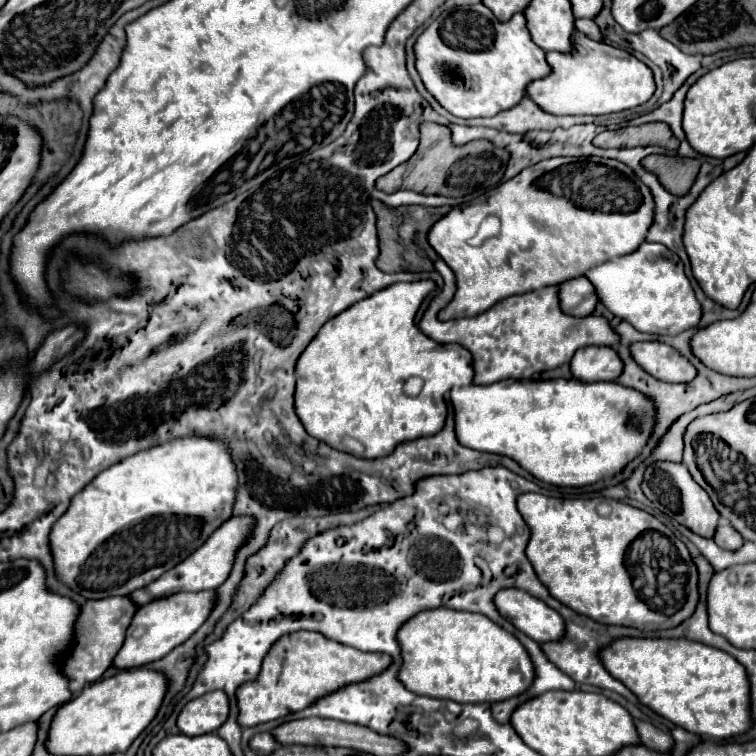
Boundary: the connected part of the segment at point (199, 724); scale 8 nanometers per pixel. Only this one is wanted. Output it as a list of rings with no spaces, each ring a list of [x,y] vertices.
[[[222,690],[208,692],[182,708],[178,716],[178,728],[188,736],[210,734],[228,720],[228,714],[228,696]]]

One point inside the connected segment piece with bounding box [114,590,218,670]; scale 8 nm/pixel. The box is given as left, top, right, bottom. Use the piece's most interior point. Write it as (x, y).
(159, 626)

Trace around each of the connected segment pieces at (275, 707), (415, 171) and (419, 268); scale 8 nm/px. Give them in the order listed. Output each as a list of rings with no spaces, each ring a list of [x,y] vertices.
[[[292,632],[282,636],[266,654],[260,676],[254,682],[242,684],[236,692],[238,698],[238,724],[242,728],[258,726],[270,720],[284,718],[292,712],[300,712],[320,698],[338,692],[340,688],[356,682],[364,682],[390,668],[392,658],[382,652],[362,652],[346,644],[334,642],[318,632]]]
[[[422,124],[420,126],[420,146],[416,154],[406,162],[396,166],[392,172],[378,180],[378,190],[416,190],[420,194],[440,194],[440,196],[464,196],[478,198],[488,190],[496,188],[506,172],[510,154],[496,148],[490,140],[474,140],[464,146],[452,144],[452,132],[442,124]]]
[[[380,200],[370,202],[376,212],[376,226],[378,226],[378,238],[380,238],[380,256],[376,260],[376,266],[382,272],[432,272],[434,260],[438,258],[432,246],[428,244],[428,232],[430,228],[446,216],[452,206],[440,206],[440,208],[424,208],[424,206],[404,206],[404,208],[386,208]]]

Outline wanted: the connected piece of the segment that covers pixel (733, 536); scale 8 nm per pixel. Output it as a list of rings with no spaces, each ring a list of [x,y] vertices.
[[[722,522],[722,524],[720,524],[720,528],[716,530],[716,536],[714,536],[714,542],[716,542],[720,548],[730,550],[730,552],[736,552],[736,550],[744,544],[742,536],[740,536],[728,522]]]

